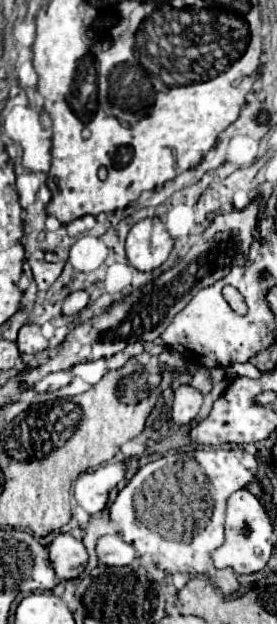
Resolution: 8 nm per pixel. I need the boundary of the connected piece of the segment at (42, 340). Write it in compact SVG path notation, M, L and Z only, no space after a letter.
M26 323L20 333L18 333L18 341L16 341L20 353L26 355L34 355L38 351L44 351L48 347L48 339L40 333L40 327L34 323Z

